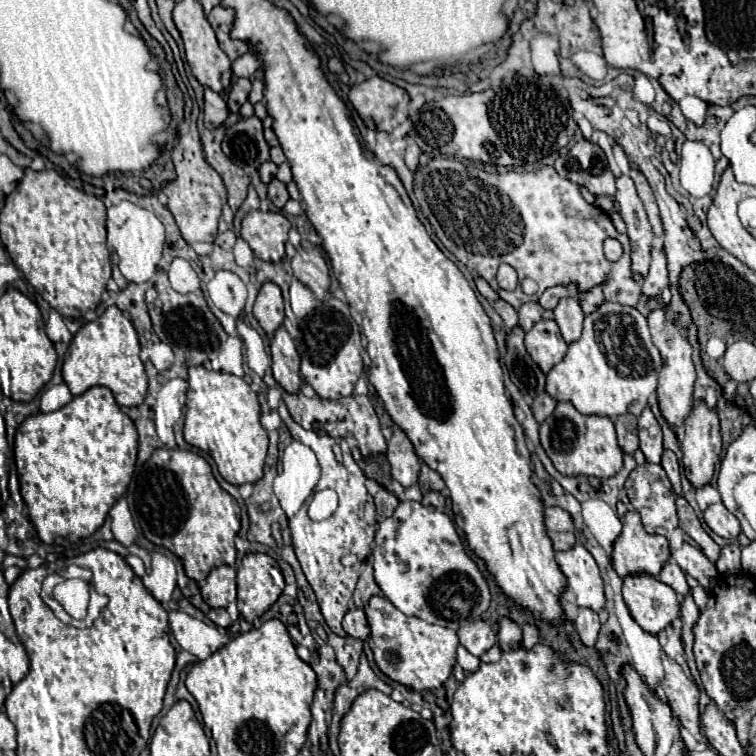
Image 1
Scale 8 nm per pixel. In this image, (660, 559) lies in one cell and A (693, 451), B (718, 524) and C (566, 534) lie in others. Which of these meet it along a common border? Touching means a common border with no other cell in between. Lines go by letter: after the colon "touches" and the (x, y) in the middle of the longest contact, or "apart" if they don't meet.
A: apart
B: apart
C: apart

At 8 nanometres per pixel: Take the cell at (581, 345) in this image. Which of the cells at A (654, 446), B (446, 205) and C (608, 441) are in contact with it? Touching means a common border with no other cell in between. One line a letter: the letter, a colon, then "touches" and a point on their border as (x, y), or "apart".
A: touches (642, 410)
B: touches (620, 304)
C: touches (581, 412)

